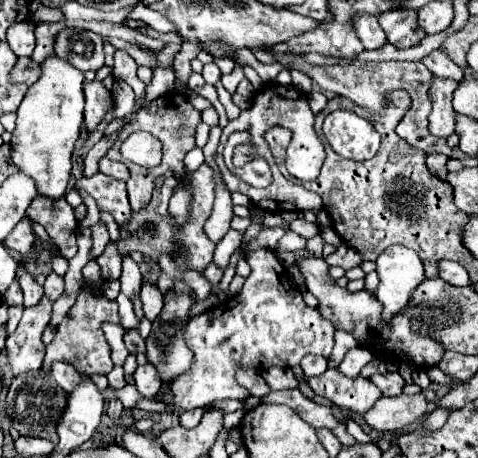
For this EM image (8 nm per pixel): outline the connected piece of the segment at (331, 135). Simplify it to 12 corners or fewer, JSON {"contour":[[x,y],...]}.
{"contour":[[350,110],[326,116],[324,136],[336,154],[374,158],[376,128]]}

